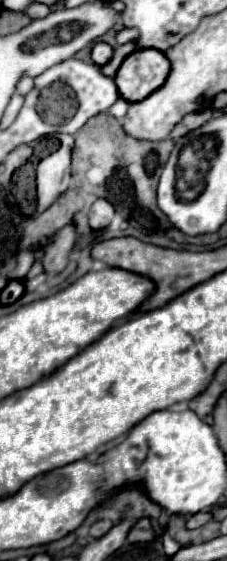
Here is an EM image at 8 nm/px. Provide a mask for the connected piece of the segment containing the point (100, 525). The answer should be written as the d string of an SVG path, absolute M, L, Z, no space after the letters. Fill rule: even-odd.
M96 520L96 522L90 524L90 532L88 534L92 538L100 538L100 534L104 536L110 530L110 526L112 526L112 520Z

